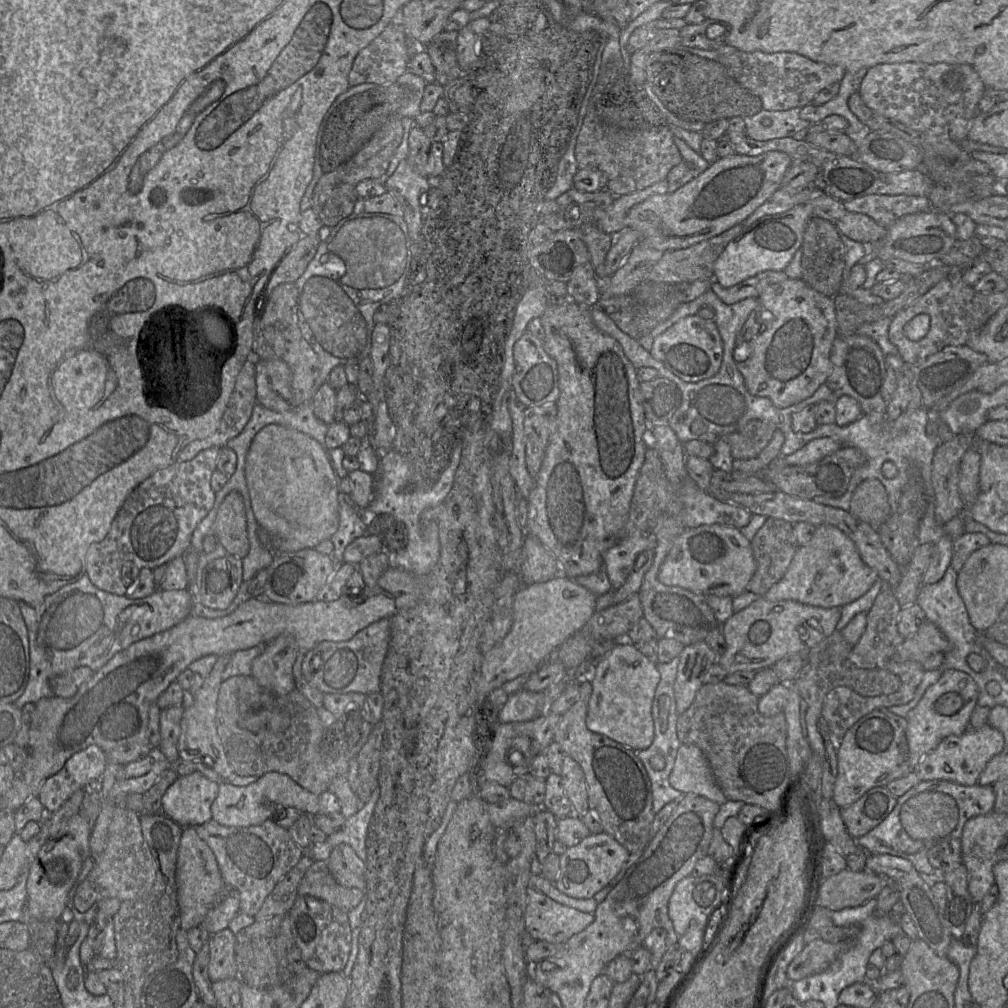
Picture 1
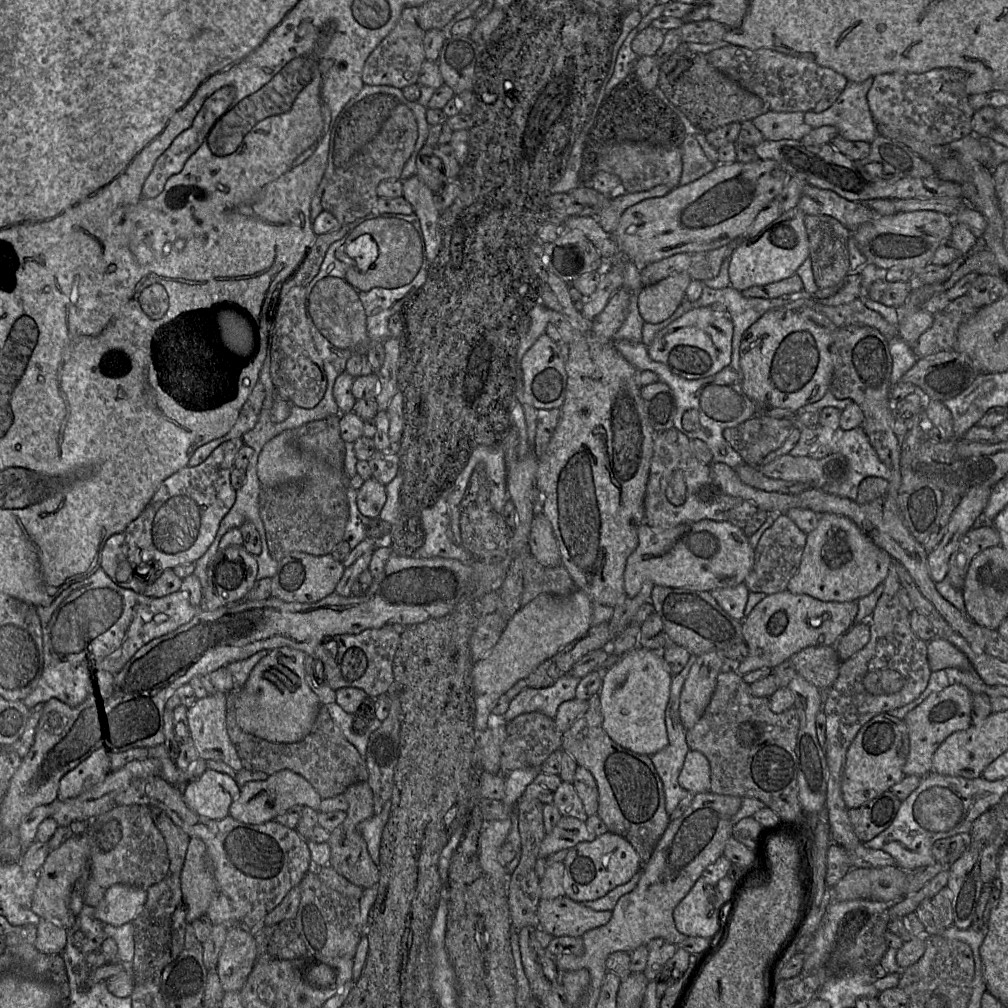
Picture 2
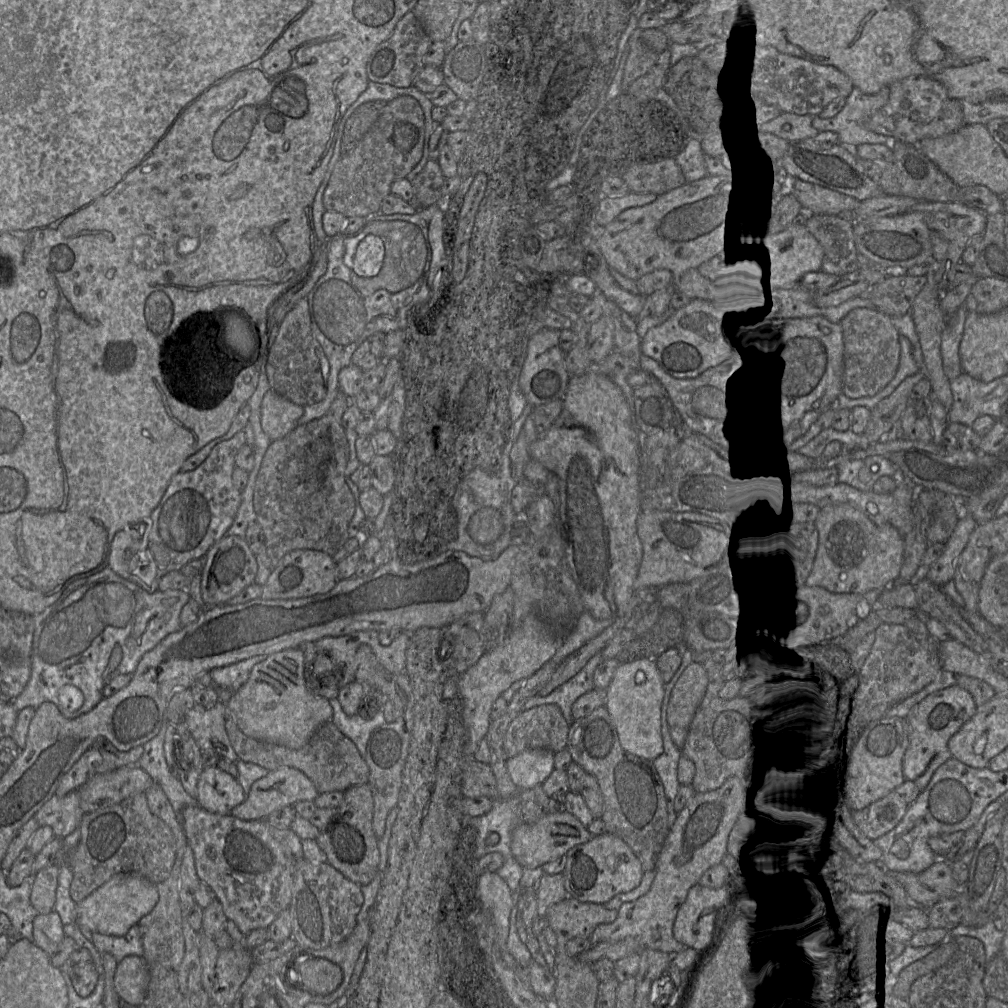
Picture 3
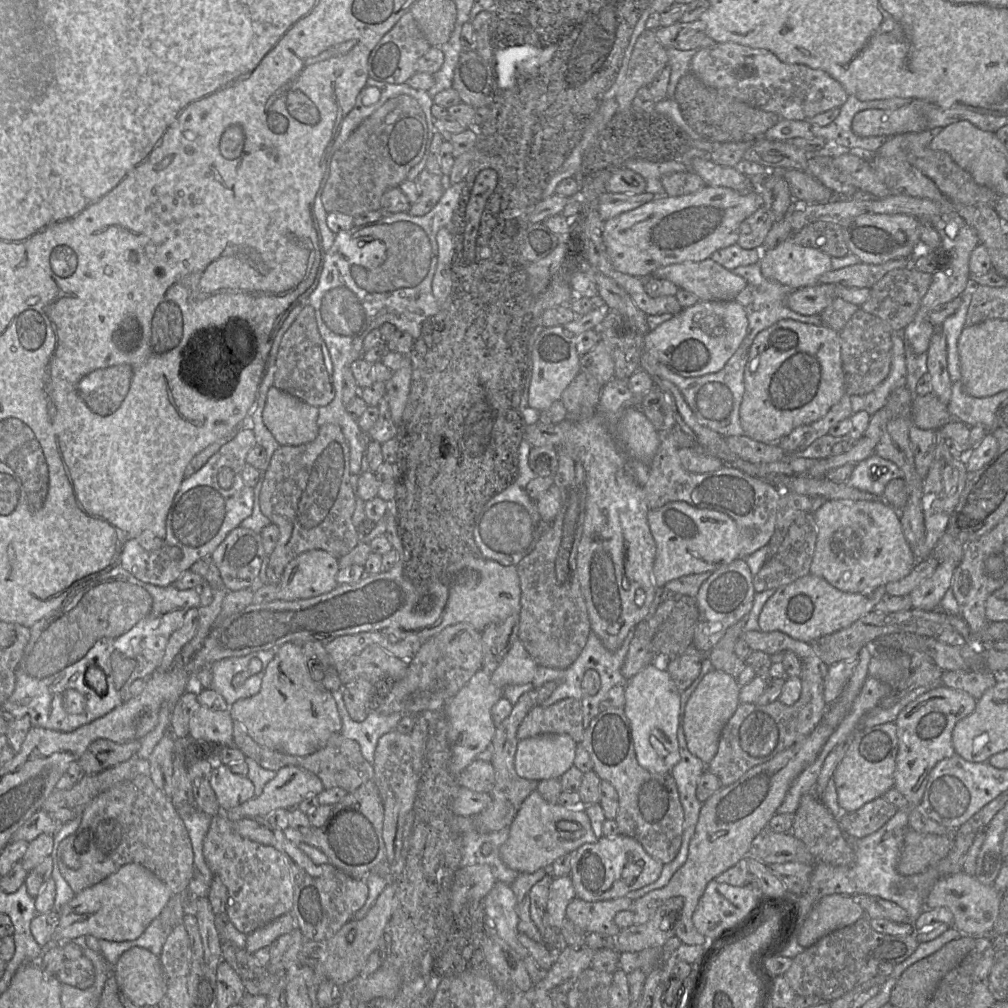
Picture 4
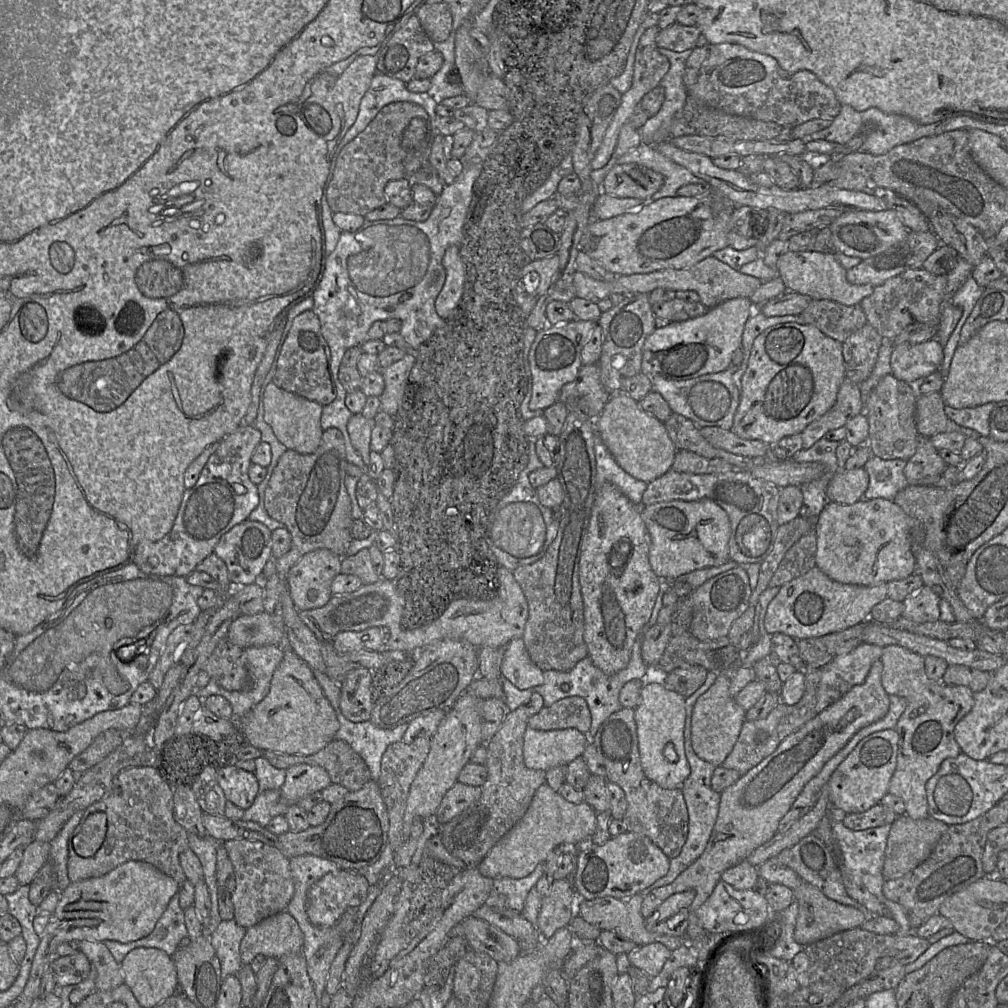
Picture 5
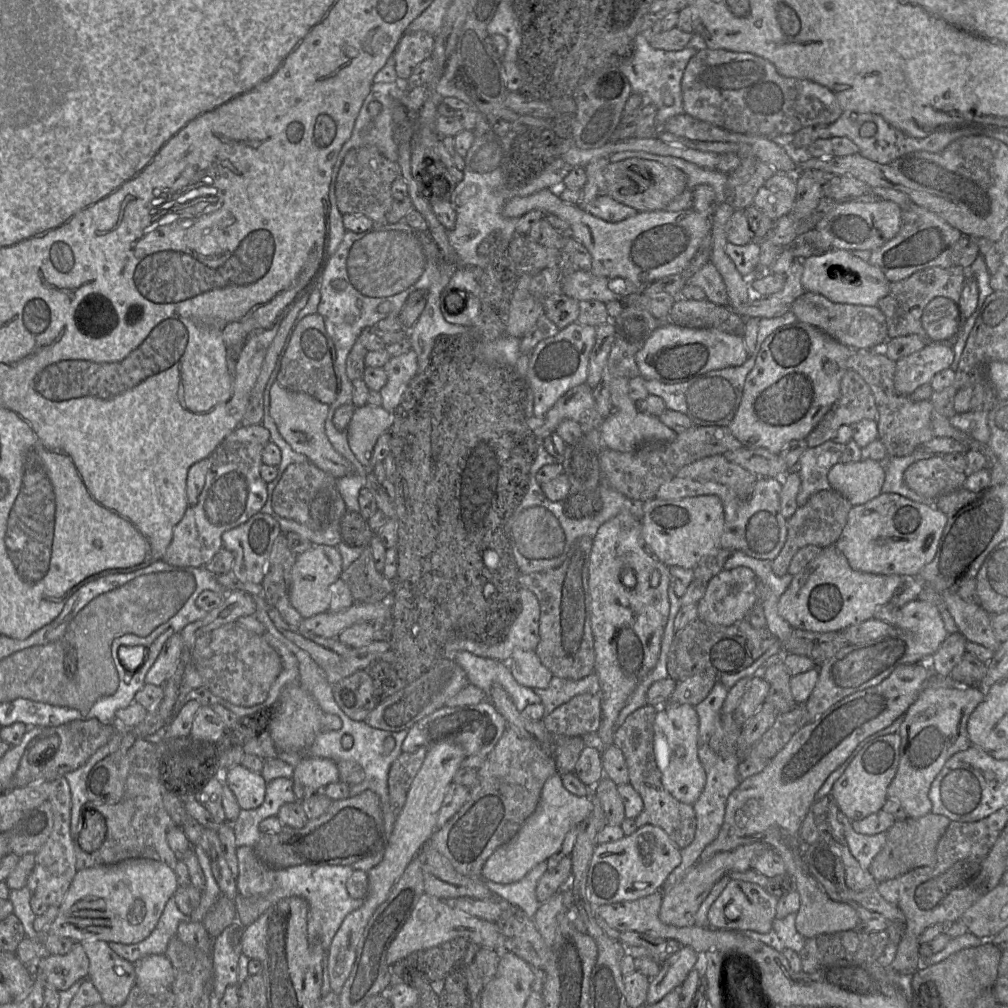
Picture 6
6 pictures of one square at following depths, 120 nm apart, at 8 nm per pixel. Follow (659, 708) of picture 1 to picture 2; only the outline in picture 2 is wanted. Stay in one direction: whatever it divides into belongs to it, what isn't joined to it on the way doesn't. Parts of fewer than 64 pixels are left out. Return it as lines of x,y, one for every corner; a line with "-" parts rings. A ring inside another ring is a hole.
691,654
683,670
679,674
674,675
671,678
670,697
665,711
665,723
666,723
667,735
668,735
668,745
662,750
660,750
659,752
650,756
650,759
654,764
663,783
665,799
666,799
666,811
669,815
677,807
680,800
685,798
689,793
686,789
682,788
678,782
678,778
683,768
686,755
690,750
686,741
687,730
682,724
679,706
680,706
680,694
684,682
688,677
688,674
693,664
695,663
696,659
697,656

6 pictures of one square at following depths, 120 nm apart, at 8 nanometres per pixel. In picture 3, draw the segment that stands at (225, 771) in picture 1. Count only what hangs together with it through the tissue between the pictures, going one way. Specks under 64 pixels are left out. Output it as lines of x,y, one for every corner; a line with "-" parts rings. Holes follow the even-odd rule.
218,701
212,708
195,704
185,716
187,727
196,744
203,751
214,751
221,758
236,763
234,751
225,729
226,704

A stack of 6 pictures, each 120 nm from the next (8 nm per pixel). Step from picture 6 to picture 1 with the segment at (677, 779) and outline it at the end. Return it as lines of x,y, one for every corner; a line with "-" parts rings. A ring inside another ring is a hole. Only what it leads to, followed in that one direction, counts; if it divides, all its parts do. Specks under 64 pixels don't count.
617,640
586,678
592,685
586,718
587,728
633,751
648,748
654,740
652,703
660,681
655,659
642,654
628,640

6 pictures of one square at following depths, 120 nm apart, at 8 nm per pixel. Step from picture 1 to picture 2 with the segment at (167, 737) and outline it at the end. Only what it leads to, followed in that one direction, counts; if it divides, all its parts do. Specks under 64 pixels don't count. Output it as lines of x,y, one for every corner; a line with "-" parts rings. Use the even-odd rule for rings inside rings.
181,705
173,710
175,742
179,752
175,762
182,771
199,759
189,729
188,709
186,706

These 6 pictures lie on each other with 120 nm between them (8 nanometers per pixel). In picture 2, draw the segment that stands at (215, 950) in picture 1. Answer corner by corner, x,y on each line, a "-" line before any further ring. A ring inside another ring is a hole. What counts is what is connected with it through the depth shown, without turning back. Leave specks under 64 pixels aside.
238,927
228,928
216,966
225,992
240,992
258,959
254,934

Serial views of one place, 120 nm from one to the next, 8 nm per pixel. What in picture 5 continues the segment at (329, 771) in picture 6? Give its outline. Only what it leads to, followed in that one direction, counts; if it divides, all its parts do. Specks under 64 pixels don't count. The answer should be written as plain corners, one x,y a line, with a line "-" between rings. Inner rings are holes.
300,763
286,769
285,781
280,791
283,799
292,805
308,794
322,791
331,783
330,776
324,768

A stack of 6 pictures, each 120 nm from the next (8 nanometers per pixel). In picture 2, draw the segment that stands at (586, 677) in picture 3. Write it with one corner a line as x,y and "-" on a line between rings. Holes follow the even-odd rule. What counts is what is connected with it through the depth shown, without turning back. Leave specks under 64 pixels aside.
566,674
546,688
527,687
512,699
503,716
504,721
509,723
517,716
530,712
540,712
554,719
560,705
575,698
580,681
580,678

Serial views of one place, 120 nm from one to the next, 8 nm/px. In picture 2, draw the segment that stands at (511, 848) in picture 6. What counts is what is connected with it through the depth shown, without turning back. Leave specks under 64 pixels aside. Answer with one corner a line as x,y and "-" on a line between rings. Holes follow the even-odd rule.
562,816
541,842
539,858
547,858
557,851
570,849
580,842
592,842
596,838
597,835
587,827
586,822

